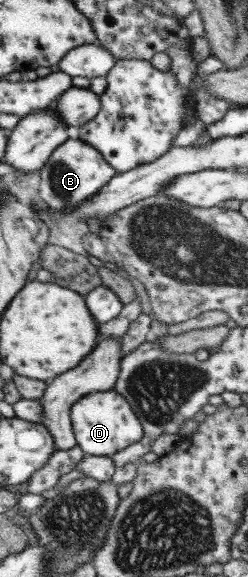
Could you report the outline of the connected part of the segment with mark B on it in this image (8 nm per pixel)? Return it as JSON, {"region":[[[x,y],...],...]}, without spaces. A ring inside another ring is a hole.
{"region":[[[73,134],[50,156],[47,164],[40,170],[39,195],[47,206],[61,212],[69,207],[75,208],[79,203],[93,198],[117,176],[117,173],[118,170],[107,162],[106,156],[103,156],[98,148],[78,139]]]}

